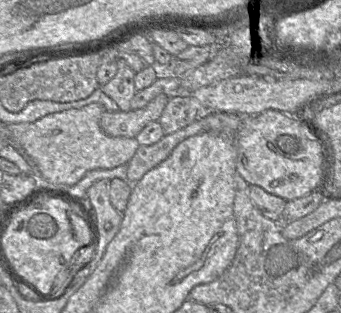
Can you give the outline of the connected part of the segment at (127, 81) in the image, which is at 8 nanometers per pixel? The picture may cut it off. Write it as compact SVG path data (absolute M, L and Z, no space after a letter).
M123 60L117 61L116 75L105 85L99 86L101 90L113 99L120 111L130 111L131 100L137 92L134 78L136 73Z

